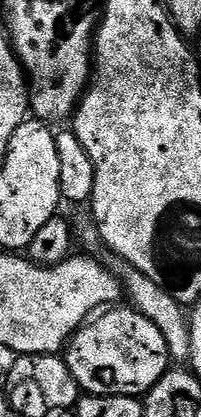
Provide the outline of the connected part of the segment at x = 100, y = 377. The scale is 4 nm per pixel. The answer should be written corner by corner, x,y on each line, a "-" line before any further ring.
115,306
96,315
71,337
65,349
69,370
84,393
143,398
169,370
172,359
161,330
134,307
123,307

